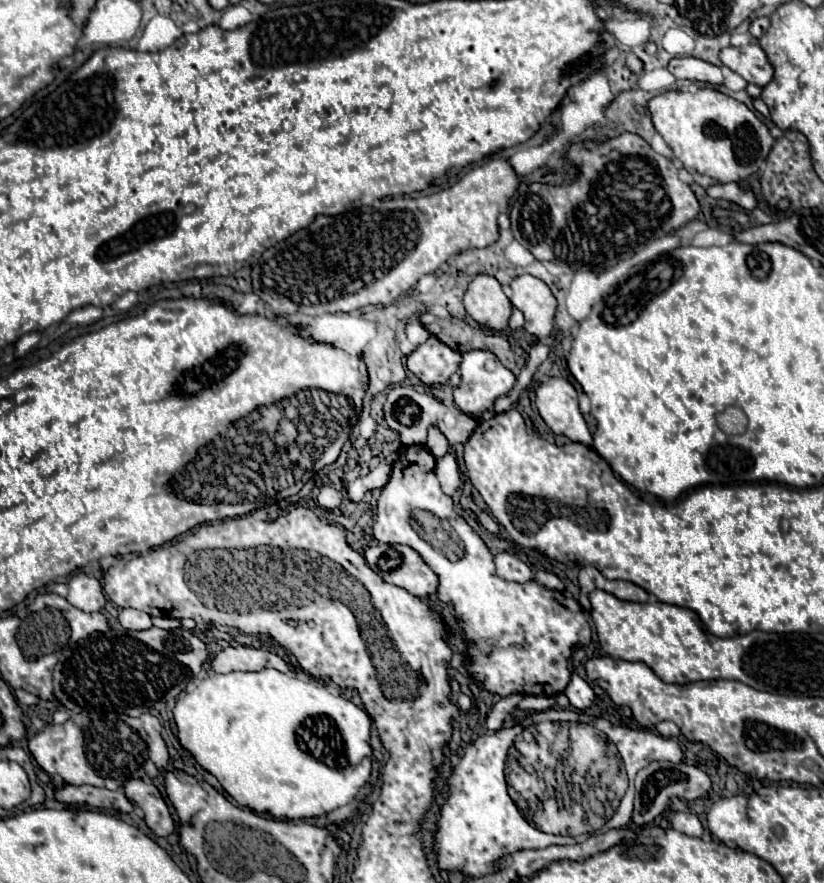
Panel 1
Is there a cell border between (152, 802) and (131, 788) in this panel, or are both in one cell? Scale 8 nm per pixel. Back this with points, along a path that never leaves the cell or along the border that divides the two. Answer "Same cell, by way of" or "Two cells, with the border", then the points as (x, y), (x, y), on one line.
Same cell, by way of (142, 794)

